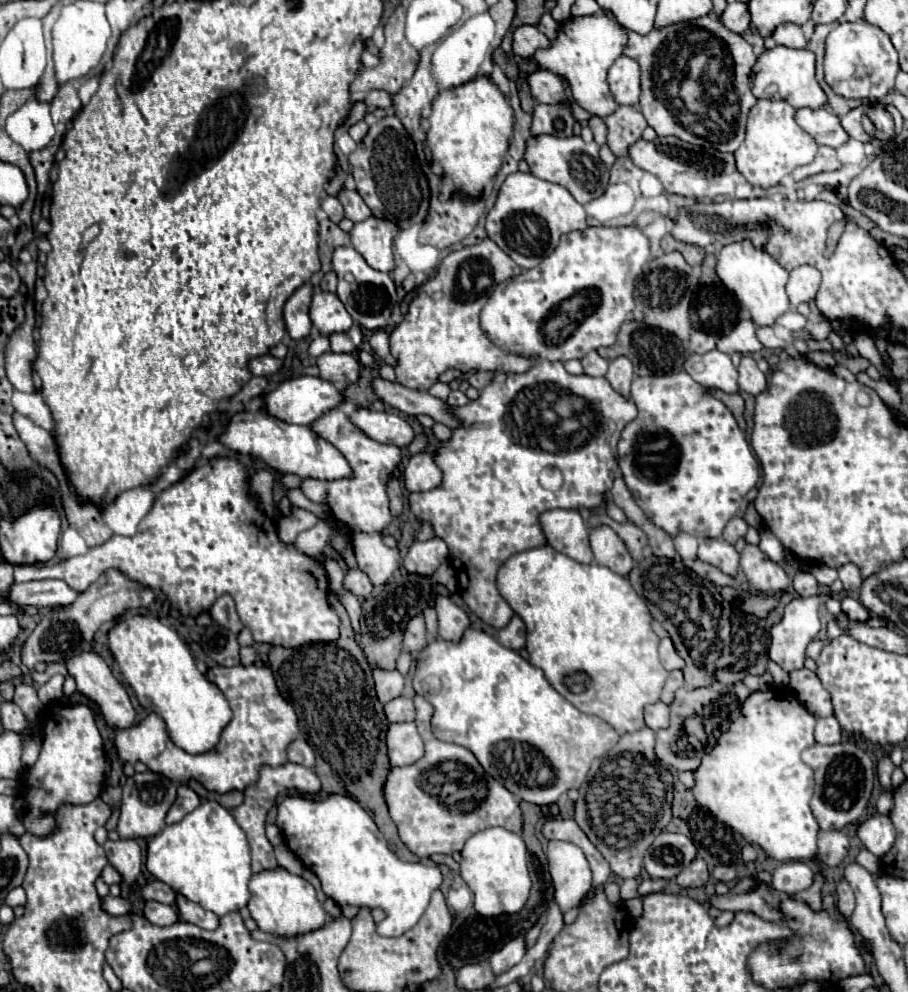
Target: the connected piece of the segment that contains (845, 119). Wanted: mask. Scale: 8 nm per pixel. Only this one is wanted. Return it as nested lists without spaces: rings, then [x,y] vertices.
[[[862,106],[850,110],[848,114],[842,116],[842,128],[844,128],[852,138],[856,138],[856,140],[860,140],[860,142],[872,142],[872,138],[864,132],[864,128],[862,128],[862,124],[860,124],[860,118],[862,118]]]

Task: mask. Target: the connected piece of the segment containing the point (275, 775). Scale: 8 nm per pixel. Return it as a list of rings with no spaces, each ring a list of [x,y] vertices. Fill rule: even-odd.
[[[286,762],[282,766],[262,766],[258,780],[244,790],[244,802],[232,810],[238,826],[246,832],[246,838],[250,844],[252,872],[262,872],[264,868],[276,868],[276,864],[278,864],[274,858],[274,848],[264,834],[264,826],[266,826],[266,814],[274,806],[276,796],[284,794],[288,790],[298,790],[302,794],[314,794],[320,790],[320,780],[316,780],[316,774],[310,768],[304,768],[304,766],[292,764],[292,762]]]

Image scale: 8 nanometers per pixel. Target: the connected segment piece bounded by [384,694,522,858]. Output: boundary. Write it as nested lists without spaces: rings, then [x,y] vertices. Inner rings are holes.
[[[416,694],[414,706],[416,706],[414,722],[416,722],[416,728],[424,742],[424,756],[410,766],[392,766],[386,776],[386,784],[384,784],[384,798],[388,804],[390,816],[398,826],[398,834],[400,834],[400,840],[404,842],[404,846],[414,856],[428,858],[432,854],[460,852],[464,846],[464,840],[468,840],[468,836],[472,836],[472,832],[480,832],[490,826],[502,826],[512,832],[522,832],[522,812],[520,812],[516,798],[480,766],[480,762],[468,748],[442,742],[432,734],[430,720],[434,714],[434,706],[424,696]]]

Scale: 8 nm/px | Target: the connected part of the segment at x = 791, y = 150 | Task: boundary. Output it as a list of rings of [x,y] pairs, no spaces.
[[[758,100],[758,104],[748,114],[748,128],[742,146],[734,152],[738,172],[754,186],[770,188],[776,186],[786,174],[796,166],[810,164],[818,152],[816,140],[804,132],[796,120],[796,110],[784,100]]]

